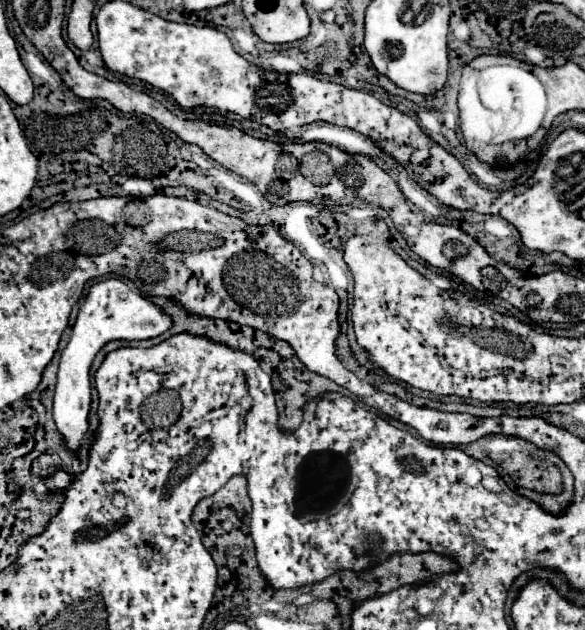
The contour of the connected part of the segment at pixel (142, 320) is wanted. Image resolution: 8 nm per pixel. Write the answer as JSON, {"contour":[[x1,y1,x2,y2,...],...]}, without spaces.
{"contour":[[100,280,90,286,84,304,78,310,78,322,72,328,70,342,60,354,58,384,54,394,54,422,58,432,64,436,66,448,78,454,82,438,86,434,86,422,92,404,90,388,90,366,96,354,112,340,146,340,164,334,172,326,172,318,158,306,150,306,150,300,120,280]]}

